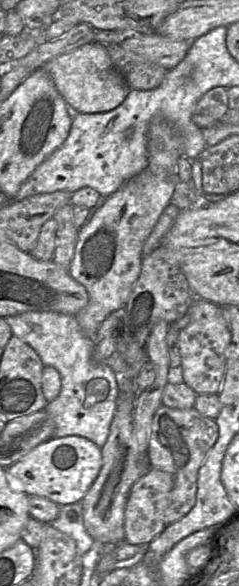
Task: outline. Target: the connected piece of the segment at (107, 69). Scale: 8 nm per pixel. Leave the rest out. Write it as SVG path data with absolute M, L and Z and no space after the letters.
M91 42L47 62L45 69L73 113L104 113L122 104L131 88L112 63L107 45Z

